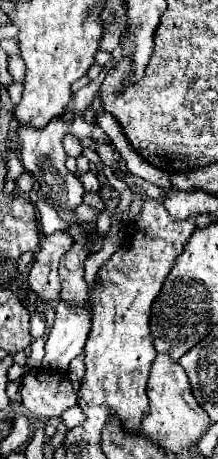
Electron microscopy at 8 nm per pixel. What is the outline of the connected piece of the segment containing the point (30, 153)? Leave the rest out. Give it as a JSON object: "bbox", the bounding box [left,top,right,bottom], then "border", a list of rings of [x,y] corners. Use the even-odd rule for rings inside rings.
{"bbox":[17,117,105,209],"border":[[[57,117],[53,123],[45,125],[43,129],[35,129],[35,127],[19,127],[17,129],[17,137],[21,141],[21,161],[25,171],[31,173],[31,177],[41,185],[41,189],[45,191],[45,195],[49,199],[53,199],[53,203],[57,203],[57,207],[65,207],[65,209],[75,209],[81,201],[83,201],[83,185],[79,179],[75,179],[73,173],[67,171],[65,167],[65,151],[63,151],[63,137],[72,133],[76,134],[74,130],[84,132],[86,138],[99,139],[103,143],[105,139],[105,132],[97,124],[91,124],[80,119],[76,124],[67,124],[61,117]],[[73,126],[73,128],[71,128]]]}

